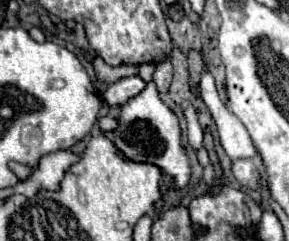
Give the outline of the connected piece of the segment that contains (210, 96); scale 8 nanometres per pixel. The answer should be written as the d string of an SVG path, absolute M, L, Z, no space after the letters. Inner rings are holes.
M206 71L200 81L200 95L202 101L206 103L212 119L216 121L216 129L220 135L220 145L226 151L230 159L240 159L240 157L256 157L256 149L252 145L252 139L246 131L246 127L236 119L232 111L220 101L214 77Z

